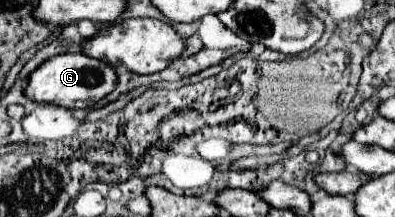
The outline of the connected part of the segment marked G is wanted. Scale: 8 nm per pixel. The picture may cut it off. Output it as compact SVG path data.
M65 53L65 55L55 55L47 59L43 65L39 65L31 75L29 83L23 89L23 95L29 101L39 101L39 103L53 103L57 107L65 109L87 109L95 105L99 99L103 99L107 93L115 89L117 83L117 73L113 65L107 65L103 61L91 59L81 53Z

